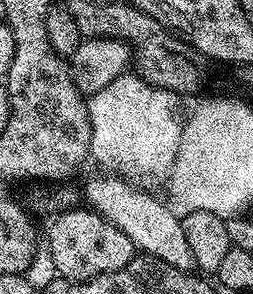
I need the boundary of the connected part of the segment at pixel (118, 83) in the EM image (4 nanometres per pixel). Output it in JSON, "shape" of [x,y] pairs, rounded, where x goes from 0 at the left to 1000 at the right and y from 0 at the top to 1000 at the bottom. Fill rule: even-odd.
{"shape":[[[530,248],[466,255],[340,340],[360,483],[383,493],[368,527],[458,554],[518,595],[585,595],[597,609],[656,599],[723,449],[723,418],[692,395],[692,347],[700,327],[684,310],[593,296]]]}

